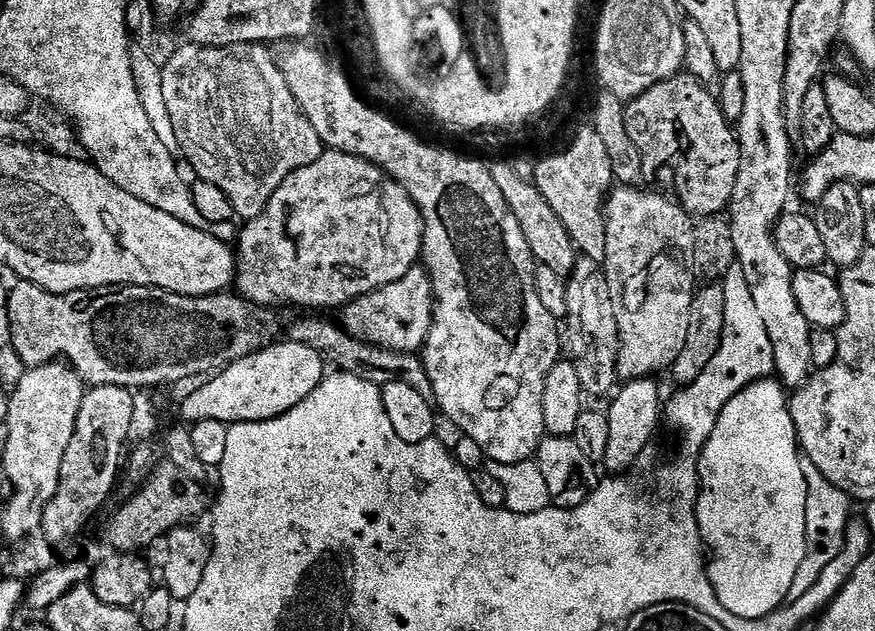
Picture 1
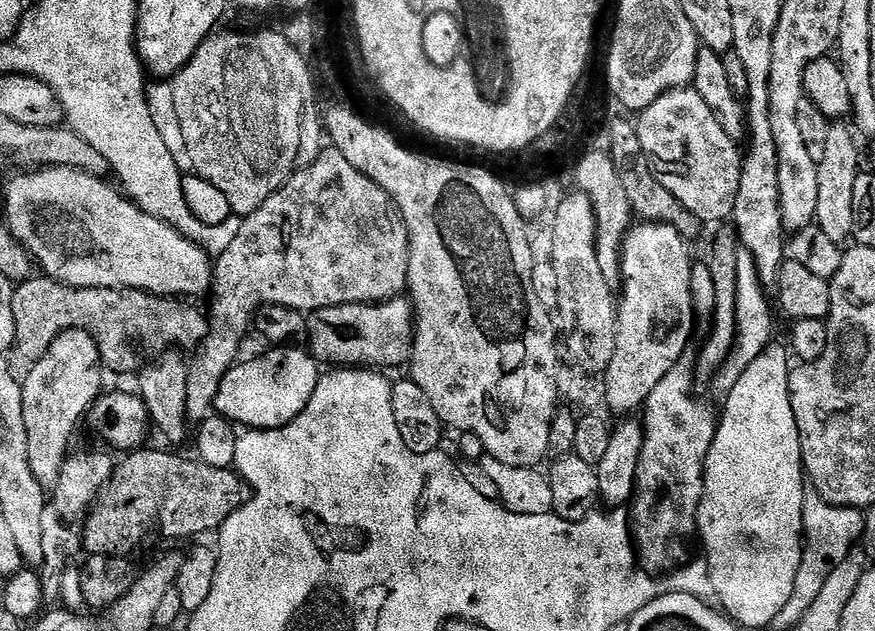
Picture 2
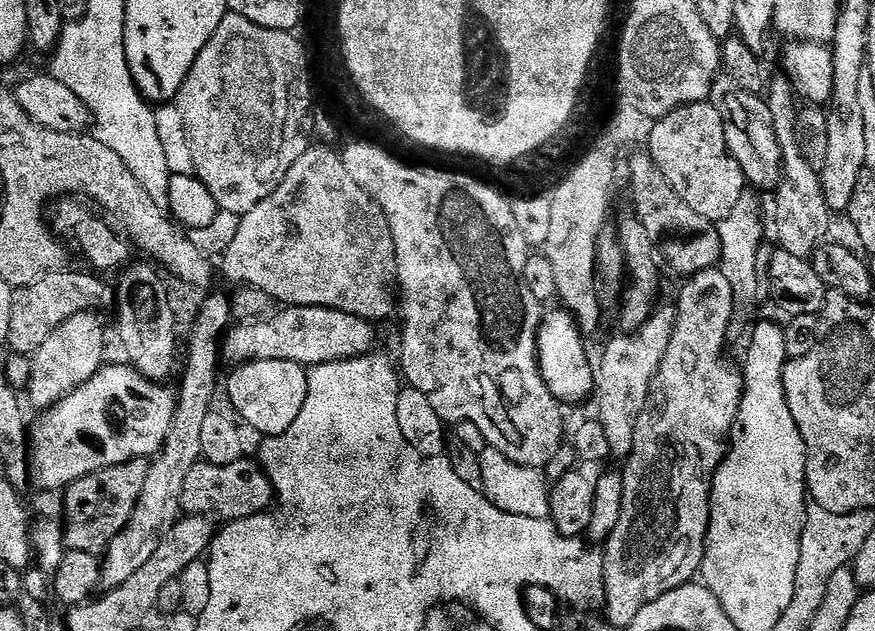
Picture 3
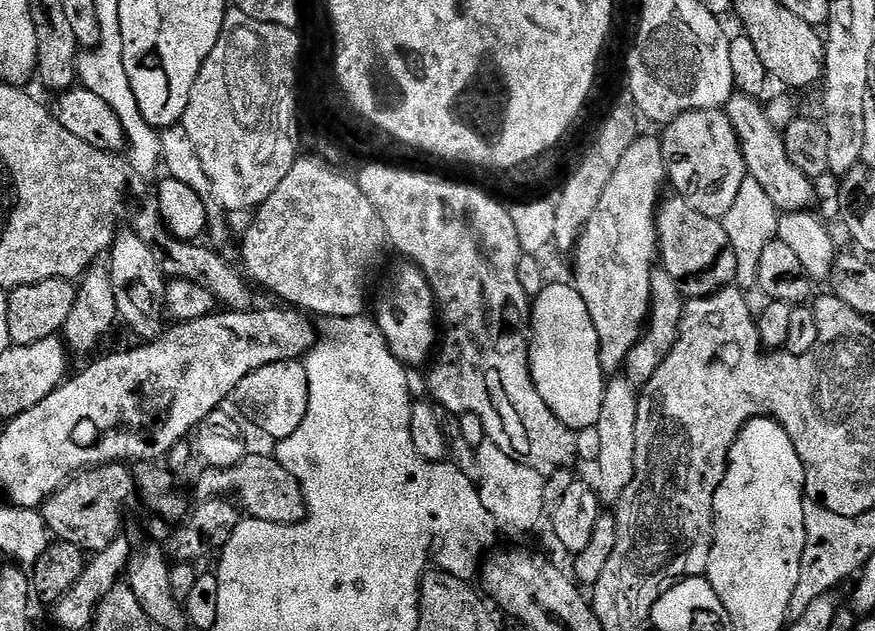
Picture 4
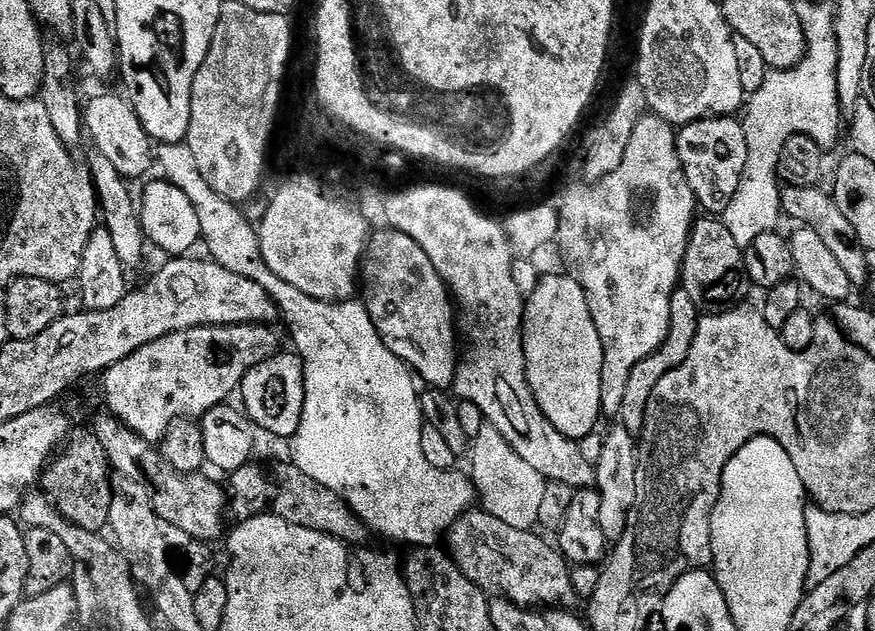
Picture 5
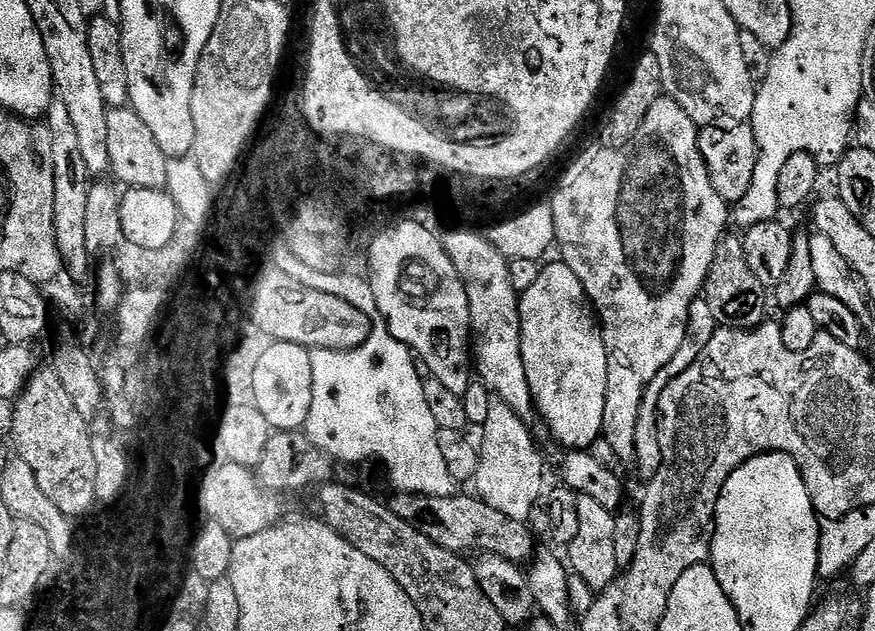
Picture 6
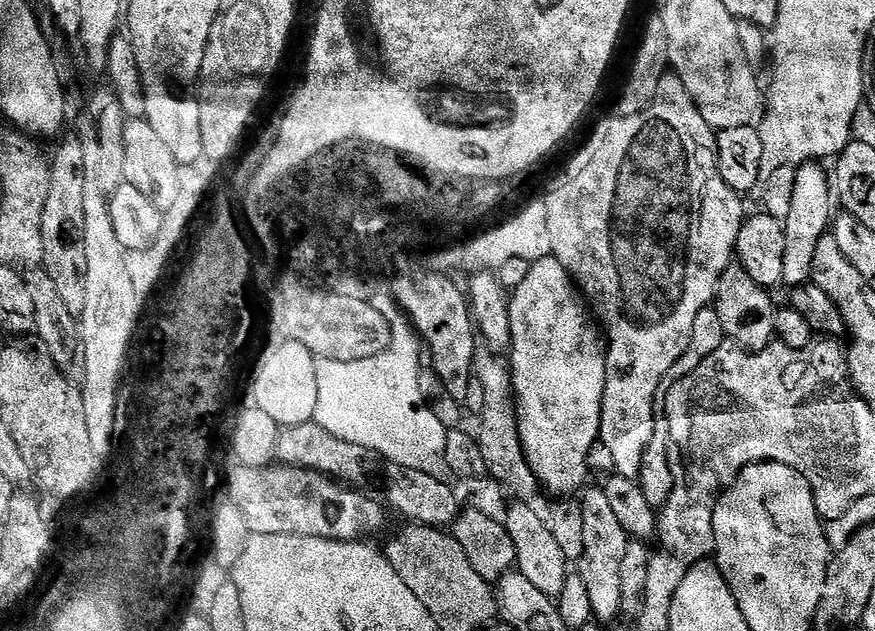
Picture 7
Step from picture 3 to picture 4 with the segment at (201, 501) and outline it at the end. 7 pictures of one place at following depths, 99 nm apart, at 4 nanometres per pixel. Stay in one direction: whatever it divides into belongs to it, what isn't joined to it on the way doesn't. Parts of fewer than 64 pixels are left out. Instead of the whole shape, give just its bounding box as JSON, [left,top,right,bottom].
[196,454,306,524]

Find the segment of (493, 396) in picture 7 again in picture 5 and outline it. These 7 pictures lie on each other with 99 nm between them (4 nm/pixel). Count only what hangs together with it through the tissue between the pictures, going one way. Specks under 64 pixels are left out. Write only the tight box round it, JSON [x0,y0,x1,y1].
[470,423,549,530]

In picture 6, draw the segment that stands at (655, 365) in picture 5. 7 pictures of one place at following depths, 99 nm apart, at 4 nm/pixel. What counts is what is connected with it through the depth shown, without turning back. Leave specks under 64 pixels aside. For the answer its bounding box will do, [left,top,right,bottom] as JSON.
[634,298,717,478]

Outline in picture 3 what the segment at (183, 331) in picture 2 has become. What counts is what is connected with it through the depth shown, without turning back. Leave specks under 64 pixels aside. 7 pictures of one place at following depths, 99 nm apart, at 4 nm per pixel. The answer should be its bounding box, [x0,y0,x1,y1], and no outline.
[8,271,116,358]

